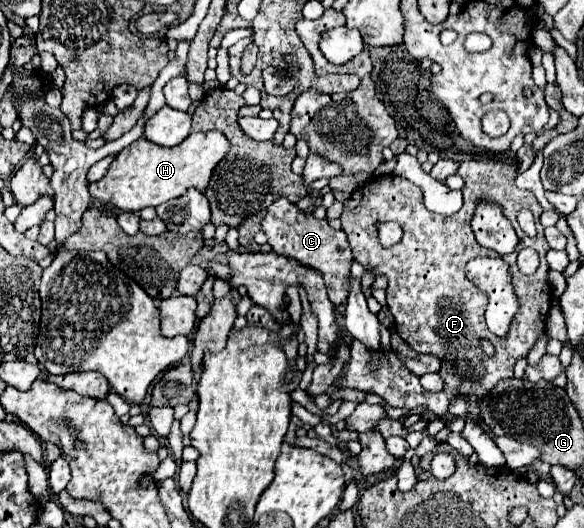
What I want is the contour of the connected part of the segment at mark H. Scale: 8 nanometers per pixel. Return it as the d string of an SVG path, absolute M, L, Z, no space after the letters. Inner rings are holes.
M217 130L189 134L181 144L173 148L163 148L145 138L139 138L115 156L101 180L89 184L89 192L93 198L113 204L125 212L139 212L145 206L155 208L167 200L179 198L189 188L205 192L205 186L213 174L213 166L217 166L217 162L221 162L227 152L229 140Z

